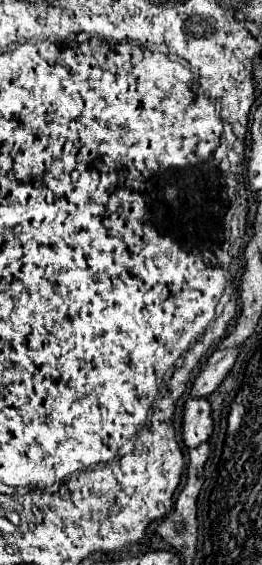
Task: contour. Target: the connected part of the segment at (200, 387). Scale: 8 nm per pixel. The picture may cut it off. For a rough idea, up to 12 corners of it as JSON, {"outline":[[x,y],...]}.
{"outline":[[241,348],[215,350],[191,396],[213,394],[231,372]]}

